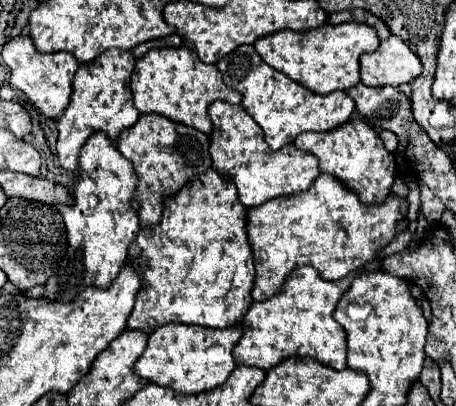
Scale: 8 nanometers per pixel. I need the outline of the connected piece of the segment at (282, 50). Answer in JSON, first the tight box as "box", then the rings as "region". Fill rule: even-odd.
{"box":[253,22,379,94],"region":[[[343,22],[337,26],[323,24],[303,32],[281,30],[277,34],[257,38],[253,46],[263,62],[267,62],[271,68],[283,72],[315,94],[329,94],[333,90],[347,90],[359,84],[359,56],[363,52],[375,52],[379,38],[367,24]]]}

